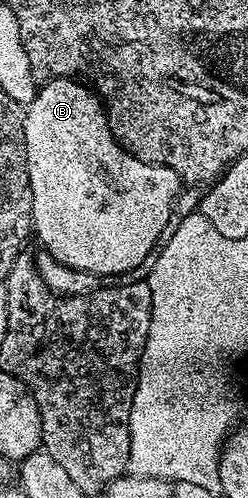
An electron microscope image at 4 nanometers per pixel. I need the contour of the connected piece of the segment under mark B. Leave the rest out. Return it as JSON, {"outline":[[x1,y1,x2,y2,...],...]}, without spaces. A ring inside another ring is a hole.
{"outline":[[75,78,71,79,53,79,45,82,43,86,37,90,34,101,27,104,24,111,24,148,26,149,26,161,28,162,28,176,30,177,30,193,32,194,32,231,34,232,34,239,37,239,54,258,60,263,65,263,68,267,73,267,76,271,89,271,92,275,120,275,116,277,124,277,127,271,132,271,135,267,140,267,146,260,153,254,154,248,148,244,148,191,152,191,152,195,162,195,162,211,174,211,176,204,176,194,179,193,180,187,182,188,182,180,177,177,176,174,169,167,163,167,162,165,154,165,153,163,147,163,146,161,138,161,138,157,134,157,128,151,123,151,121,147,113,139,110,129,108,128,108,116,104,109,104,104,100,102,99,98,83,82,77,81]]}

